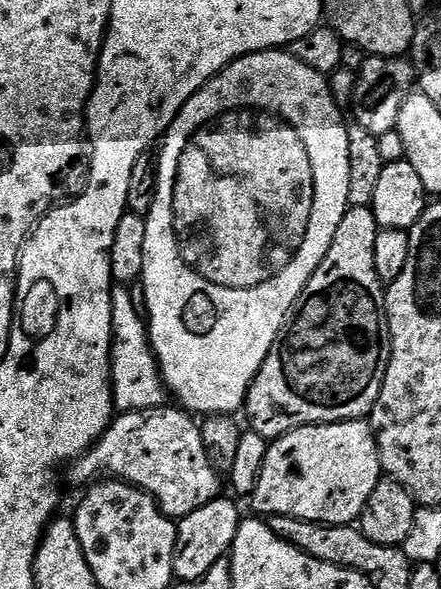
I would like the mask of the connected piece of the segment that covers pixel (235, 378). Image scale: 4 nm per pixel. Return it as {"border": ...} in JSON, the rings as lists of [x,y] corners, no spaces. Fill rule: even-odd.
{"border":[[[279,48],[263,49],[260,53],[247,53],[216,74],[183,105],[164,134],[164,150],[160,153],[160,165],[158,161],[156,169],[152,207],[146,213],[142,305],[146,310],[148,340],[160,365],[160,376],[164,378],[167,392],[171,396],[173,393],[187,412],[193,415],[232,415],[237,412],[235,409],[243,406],[266,355],[277,344],[294,306],[301,300],[306,283],[322,263],[338,223],[350,208],[348,125],[340,122],[340,115],[342,109],[332,97],[325,74],[306,67],[306,63],[293,57],[291,52]]]}

